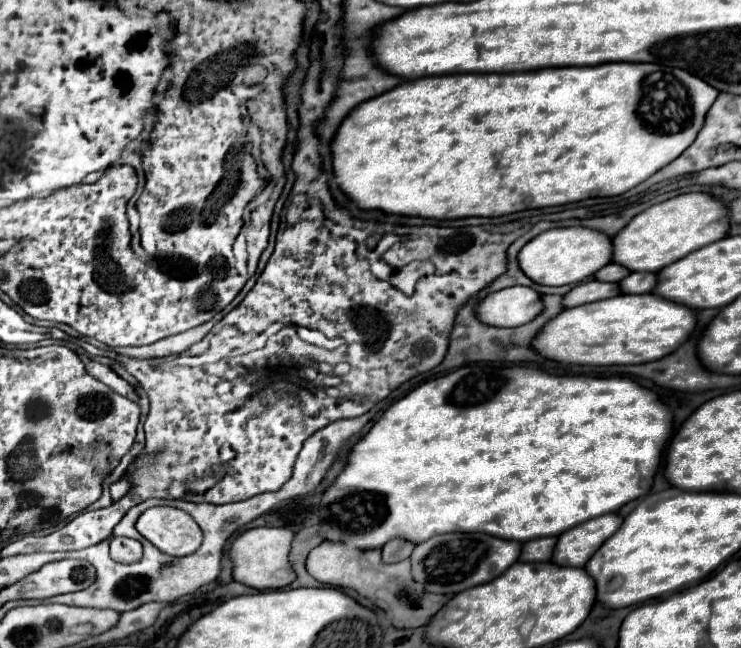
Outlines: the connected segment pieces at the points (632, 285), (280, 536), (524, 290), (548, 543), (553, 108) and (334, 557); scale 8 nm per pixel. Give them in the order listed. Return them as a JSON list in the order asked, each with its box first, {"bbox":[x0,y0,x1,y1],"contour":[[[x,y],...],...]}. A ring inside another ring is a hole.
[{"bbox":[621,271,657,293],"contour":[[[637,271],[625,277],[621,283],[623,293],[651,293],[657,285],[657,273],[647,273],[647,271]]]},{"bbox":[229,527,295,589],"contour":[[[255,527],[243,531],[229,549],[231,561],[235,565],[233,579],[255,589],[283,589],[295,581],[295,571],[289,563],[293,531],[285,527]]]},{"bbox":[477,287,543,327],"contour":[[[507,287],[487,295],[477,313],[493,327],[519,327],[533,321],[543,309],[539,293],[531,287]]]},{"bbox":[519,537,557,561],"contour":[[[541,537],[537,541],[525,541],[519,561],[549,561],[555,549],[557,537]]]},{"bbox":[333,63,717,219],"contour":[[[603,63],[595,67],[545,67],[537,71],[519,73],[453,73],[453,75],[431,75],[413,81],[403,81],[395,89],[373,97],[363,105],[357,105],[349,117],[341,123],[333,141],[333,167],[341,189],[361,209],[381,209],[393,215],[417,215],[425,219],[461,219],[461,217],[501,217],[525,209],[557,207],[577,203],[589,197],[615,197],[621,195],[645,179],[657,169],[677,159],[697,137],[701,125],[705,125],[705,113],[717,99],[717,89],[701,81],[699,77],[663,67],[657,63]]]},{"bbox":[307,541,451,629],"contour":[[[323,541],[315,549],[311,549],[307,557],[307,571],[321,583],[335,587],[355,589],[359,595],[371,599],[377,607],[381,607],[395,627],[415,629],[427,625],[433,615],[451,599],[451,595],[435,595],[425,591],[423,585],[413,581],[409,559],[399,563],[383,563],[381,549],[349,549],[349,545],[333,545],[333,541]]]}]

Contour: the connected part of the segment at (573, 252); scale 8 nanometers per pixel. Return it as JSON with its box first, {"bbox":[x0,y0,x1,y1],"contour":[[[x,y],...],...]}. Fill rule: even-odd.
{"bbox":[519,227,613,285],"contour":[[[589,227],[549,229],[531,239],[519,253],[519,265],[527,277],[541,285],[581,283],[597,273],[597,269],[613,261],[613,237]]]}

